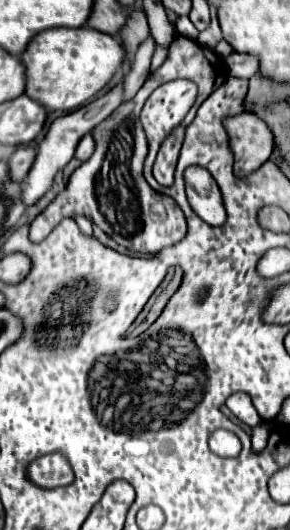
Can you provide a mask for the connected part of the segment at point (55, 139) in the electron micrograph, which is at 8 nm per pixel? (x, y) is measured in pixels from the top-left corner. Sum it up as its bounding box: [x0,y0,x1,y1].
[23,82,123,206]

